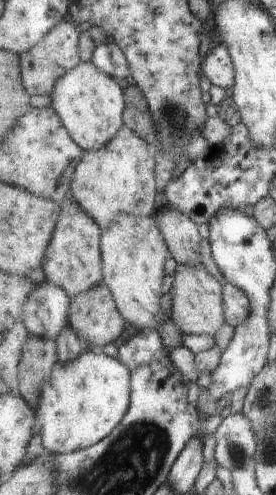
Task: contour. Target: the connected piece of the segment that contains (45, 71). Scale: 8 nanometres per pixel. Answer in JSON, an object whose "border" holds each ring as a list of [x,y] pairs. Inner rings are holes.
{"border":[[[67,19],[58,24],[41,44],[37,44],[37,48],[31,48],[31,52],[23,54],[23,76],[25,76],[25,86],[29,84],[31,96],[39,96],[39,92],[53,94],[60,78],[67,71],[83,63],[81,50],[79,50],[79,38],[81,38],[79,24],[72,19]]]}

